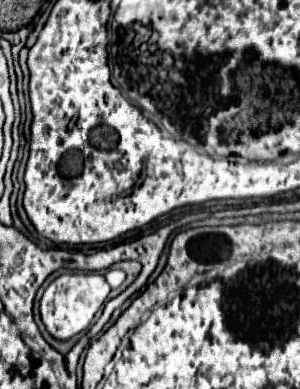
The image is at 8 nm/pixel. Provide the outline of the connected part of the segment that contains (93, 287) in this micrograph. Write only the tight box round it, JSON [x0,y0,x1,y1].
[40,271,110,341]

